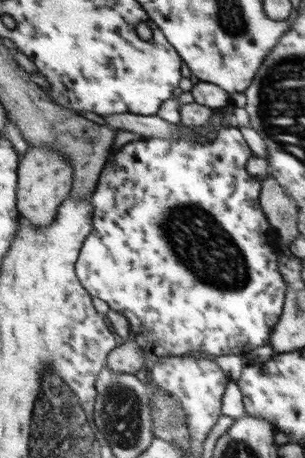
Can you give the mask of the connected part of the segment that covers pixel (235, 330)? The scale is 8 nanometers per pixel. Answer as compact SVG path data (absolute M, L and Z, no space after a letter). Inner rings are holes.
M222 126L218 130L218 136L214 137L212 141L204 143L196 143L188 141L186 139L157 139L157 138L136 138L136 140L125 144L119 149L114 148L111 152L110 162L106 165L106 168L102 171L102 178L100 178L99 188L96 190L93 201L95 206L95 229L91 236L87 238L83 246L83 252L81 254L79 264L77 265L77 270L79 271L80 280L83 285L87 287L89 291L94 295L95 298L100 298L104 300L108 305L110 310L116 311L124 316L126 316L129 330L134 341L139 343L140 348L156 354L156 356L180 356L186 354L189 350L191 351L202 351L206 352L208 355L213 355L214 357L222 355L239 355L247 354L254 348L259 346L264 346L269 343L272 338L272 332L276 328L280 317L283 315L283 307L286 305L286 294L287 294L287 283L283 278L283 273L279 270L279 250L283 243L281 242L276 229L272 227L270 221L267 218L267 213L262 212L263 208L260 208L261 195L260 192L260 180L251 176L246 169L247 163L250 158L255 156L254 151L251 149L250 144L247 139L243 137L243 131L238 129L238 127L224 127Z

